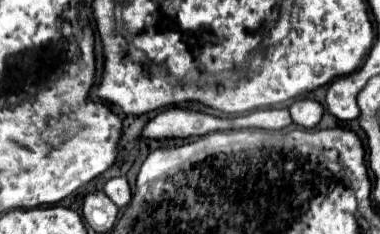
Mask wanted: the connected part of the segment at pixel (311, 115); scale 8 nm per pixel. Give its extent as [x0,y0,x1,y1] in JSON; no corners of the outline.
[291,98,323,128]

